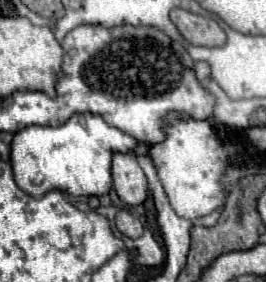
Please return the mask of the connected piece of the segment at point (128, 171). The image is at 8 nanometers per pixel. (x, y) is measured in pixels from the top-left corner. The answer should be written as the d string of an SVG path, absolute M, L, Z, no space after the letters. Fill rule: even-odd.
M116 152L112 156L112 180L114 190L124 204L136 206L146 201L148 182L132 152Z

